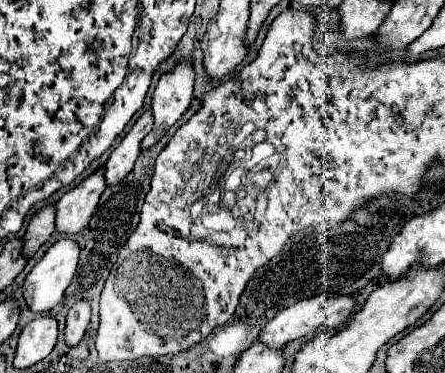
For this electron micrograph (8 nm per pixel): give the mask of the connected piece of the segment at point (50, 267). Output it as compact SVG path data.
M59 239L57 243L53 243L47 249L47 253L33 267L33 271L27 275L25 285L23 285L25 301L27 301L31 311L49 313L63 299L63 293L69 287L69 283L77 271L77 261L79 261L79 249L77 249L77 243L73 239Z

